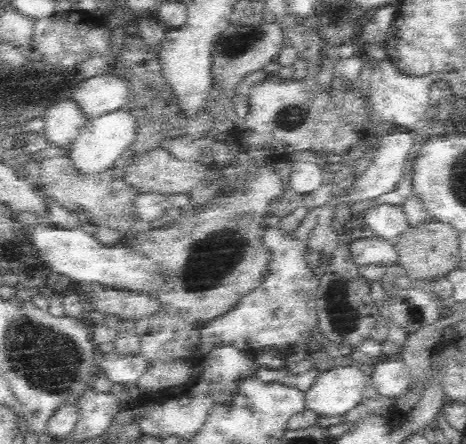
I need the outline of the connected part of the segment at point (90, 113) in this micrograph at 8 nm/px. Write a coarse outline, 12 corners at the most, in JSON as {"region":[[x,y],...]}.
{"region":[[112,74],[74,86],[86,118],[122,110],[130,88]]}

